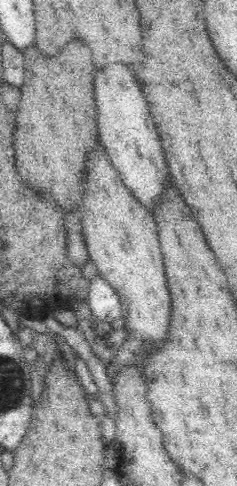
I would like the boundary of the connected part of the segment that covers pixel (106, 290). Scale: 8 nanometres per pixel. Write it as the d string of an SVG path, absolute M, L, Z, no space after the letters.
M100 273L89 280L87 305L94 317L111 323L122 314L122 303L112 285Z

